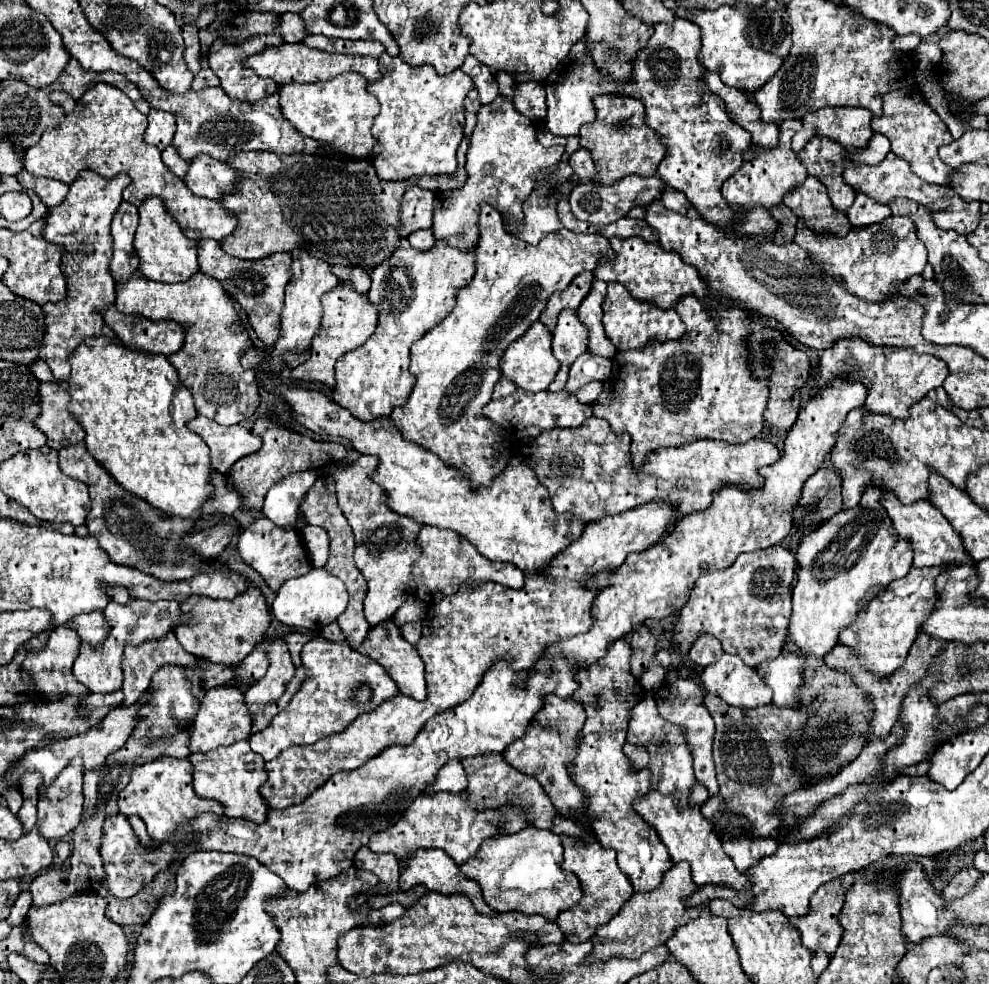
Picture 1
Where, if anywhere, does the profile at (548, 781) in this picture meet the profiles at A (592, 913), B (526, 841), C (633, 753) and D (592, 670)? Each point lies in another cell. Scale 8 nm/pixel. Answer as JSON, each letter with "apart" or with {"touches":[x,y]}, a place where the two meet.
{"A":{"touches":[577,814]},"B":"apart","C":"apart","D":{"touches":[573,758]}}

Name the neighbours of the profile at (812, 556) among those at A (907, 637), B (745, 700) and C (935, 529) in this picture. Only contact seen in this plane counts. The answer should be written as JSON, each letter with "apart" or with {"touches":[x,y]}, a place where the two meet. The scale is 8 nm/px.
{"A":{"touches":[869,601]},"B":{"touches":[765,684]},"C":{"touches":[895,529]}}

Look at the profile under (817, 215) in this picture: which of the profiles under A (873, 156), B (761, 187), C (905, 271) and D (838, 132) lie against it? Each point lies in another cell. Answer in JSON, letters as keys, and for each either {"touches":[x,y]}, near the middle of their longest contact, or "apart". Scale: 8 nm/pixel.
{"A":"apart","B":{"touches":[794,188]},"C":{"touches":[822,232]},"D":"apart"}

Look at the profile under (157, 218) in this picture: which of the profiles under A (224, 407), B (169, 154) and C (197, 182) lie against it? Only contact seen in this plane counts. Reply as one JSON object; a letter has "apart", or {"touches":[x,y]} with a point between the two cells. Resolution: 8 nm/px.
{"A":{"touches":[167,282]},"B":"apart","C":"apart"}

